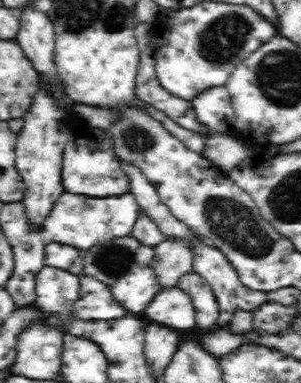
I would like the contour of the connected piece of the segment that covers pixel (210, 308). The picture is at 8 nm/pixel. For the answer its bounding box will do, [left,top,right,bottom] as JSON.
[177,270,219,331]

